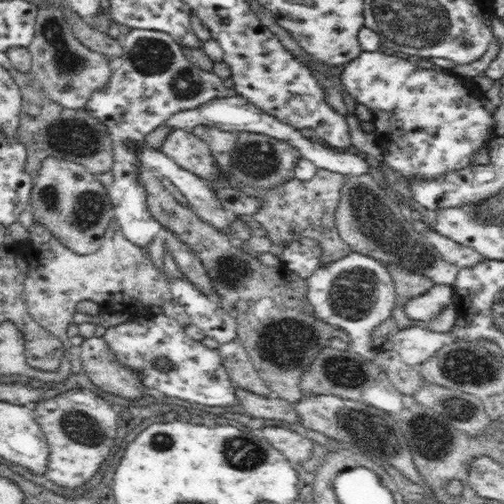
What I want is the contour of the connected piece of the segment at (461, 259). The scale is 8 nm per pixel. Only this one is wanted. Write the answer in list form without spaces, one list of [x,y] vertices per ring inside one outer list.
[[[428,230],[424,232],[424,237],[436,250],[440,251],[440,254],[446,261],[450,261],[452,264],[460,267],[474,266],[476,262],[482,262],[482,260],[487,259],[484,255],[480,255],[478,251],[458,244],[436,231]]]

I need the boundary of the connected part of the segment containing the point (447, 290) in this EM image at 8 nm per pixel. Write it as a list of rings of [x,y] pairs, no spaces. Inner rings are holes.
[[[435,284],[428,292],[410,298],[405,303],[404,311],[412,320],[432,320],[436,318],[443,308],[455,303],[454,288],[445,284]]]

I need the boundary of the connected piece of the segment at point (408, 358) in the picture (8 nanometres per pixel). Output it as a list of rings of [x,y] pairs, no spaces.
[[[410,325],[406,330],[394,334],[394,350],[402,357],[402,361],[412,366],[420,366],[432,358],[444,345],[453,343],[455,334],[451,331],[447,333],[432,332],[419,326]]]

